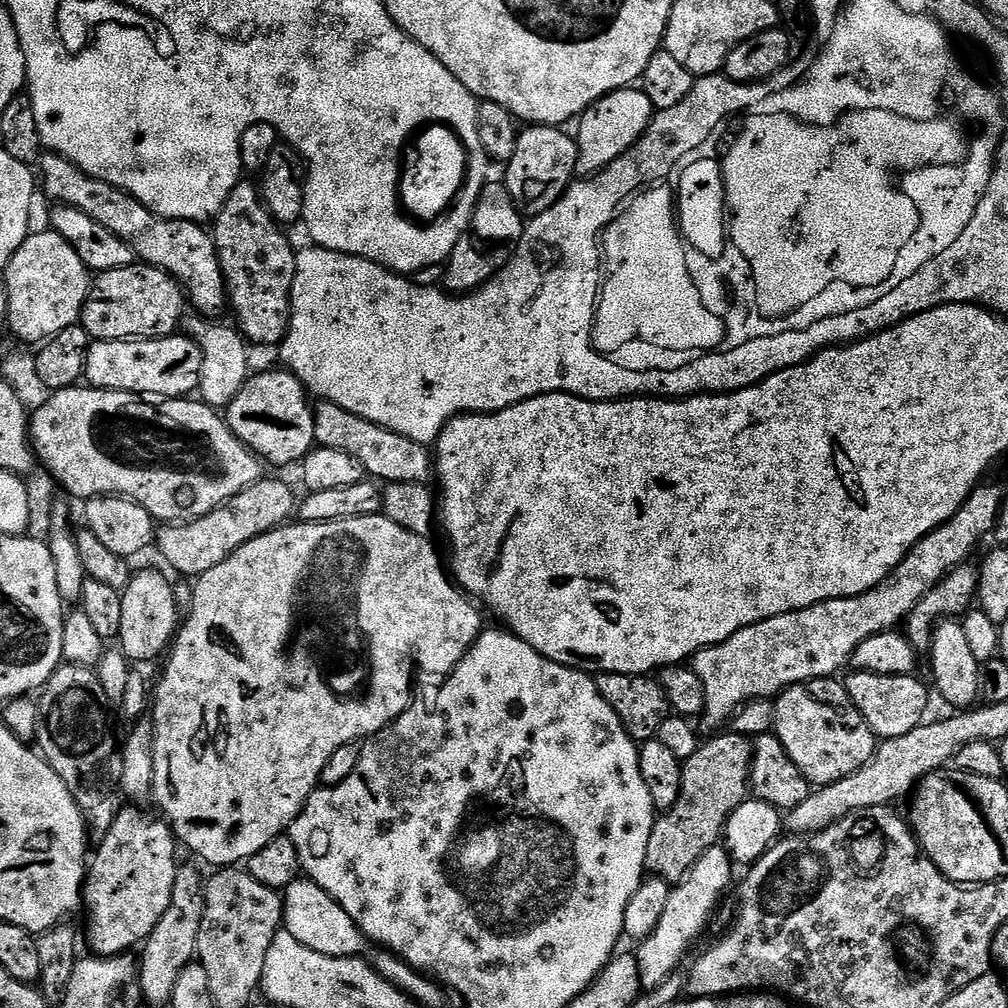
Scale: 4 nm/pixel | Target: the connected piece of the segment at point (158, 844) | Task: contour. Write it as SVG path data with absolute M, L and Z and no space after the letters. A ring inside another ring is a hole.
M121 807L120 812L116 815L114 822L110 826L110 830L99 841L100 849L97 852L95 849L92 871L86 888L86 912L88 908L88 944L92 947L89 949L97 956L119 956L132 950L128 948L134 947L135 944L143 945L147 941L148 935L158 926L162 914L166 914L166 910L170 906L170 894L174 894L174 882L176 881L178 871L178 863L176 864L176 847L178 848L178 841L176 833L172 831L172 825L168 823L167 819L159 819L155 820L150 813L143 812L140 808Z

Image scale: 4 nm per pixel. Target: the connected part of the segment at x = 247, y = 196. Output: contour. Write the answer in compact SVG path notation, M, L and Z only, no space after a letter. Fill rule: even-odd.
M241 182L226 198L222 210L215 216L214 239L216 253L220 255L220 270L224 274L226 300L232 304L236 315L235 327L249 345L272 344L278 346L288 334L288 323L292 321L292 287L296 277L296 253L290 241L284 237L285 229L277 224L268 212L268 207L260 199L260 189L255 183Z

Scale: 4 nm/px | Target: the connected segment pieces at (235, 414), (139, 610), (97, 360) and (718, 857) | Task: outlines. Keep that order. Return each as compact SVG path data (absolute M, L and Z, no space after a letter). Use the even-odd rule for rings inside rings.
M283 371L260 372L257 376L256 373L249 375L240 393L230 401L226 409L228 427L233 434L257 456L265 461L273 460L276 464L288 464L291 460L303 461L316 444L316 413L313 401L308 401L309 389L295 372Z
M137 571L127 581L127 587L122 592L119 647L129 661L156 659L159 661L171 649L181 620L181 613L176 613L176 592L172 589L171 582L160 572Z
M187 334L130 340L97 340L88 349L86 380L91 387L106 388L109 392L134 392L141 398L179 400L191 397L199 389L200 381L204 378L205 359L204 349Z
M717 846L706 850L706 854L702 854L702 858L698 858L698 862L694 865L687 876L679 881L672 888L670 898L666 898L666 911L662 914L661 921L655 931L648 936L648 939L639 945L640 952L635 953L636 961L640 967L640 986L644 992L652 992L658 986L662 986L662 982L666 982L671 976L677 975L680 959L687 954L692 948L692 943L699 938L704 932L704 927L712 920L712 915L716 912L716 907L720 904L720 899L724 896L724 891L732 884L732 868L734 869L734 861L732 853L727 847Z

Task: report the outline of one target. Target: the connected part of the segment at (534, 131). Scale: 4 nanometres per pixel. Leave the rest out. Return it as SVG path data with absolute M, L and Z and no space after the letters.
M528 126L521 131L518 138L518 146L514 146L514 158L506 161L506 167L502 177L502 183L508 189L510 198L525 217L531 218L550 210L554 202L564 197L564 191L572 185L578 172L578 153L576 141L571 135L568 136L556 126Z

